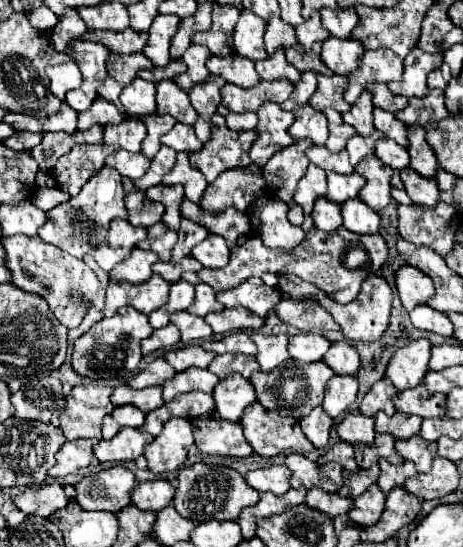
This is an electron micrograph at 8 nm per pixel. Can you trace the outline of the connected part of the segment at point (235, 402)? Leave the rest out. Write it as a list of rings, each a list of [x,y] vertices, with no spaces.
[[[230,373],[216,383],[212,397],[216,401],[216,411],[226,421],[240,421],[242,411],[256,401],[254,387],[240,373]]]

